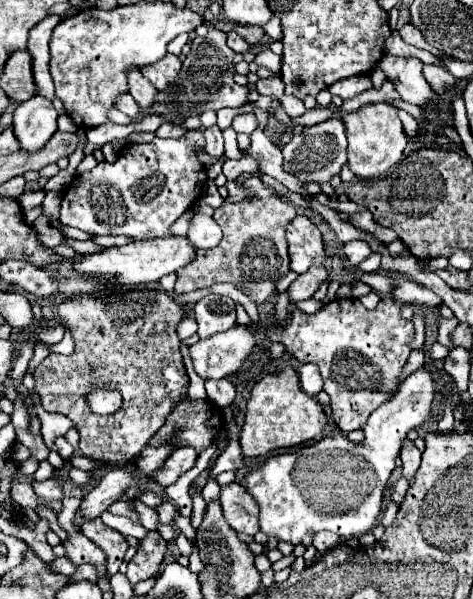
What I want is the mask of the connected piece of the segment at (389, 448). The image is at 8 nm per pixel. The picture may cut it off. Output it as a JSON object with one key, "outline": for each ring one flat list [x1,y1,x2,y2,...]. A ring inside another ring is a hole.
{"outline":[[424,364,402,382,400,390,386,402,386,406,380,406,370,414,364,442,354,444,342,432,336,432,312,446,272,456,260,468,248,470,244,476,244,488,260,508,258,514,260,530,268,538,278,538,280,542,290,542,292,546,302,544,302,538,308,532,330,530,342,538,354,538,354,536,360,538,362,534,372,532,382,514,382,492,386,488,392,470,396,468,396,458,402,450,402,442,406,440,410,430,420,428,428,420,434,398,436,398,436,378,432,366]]}

